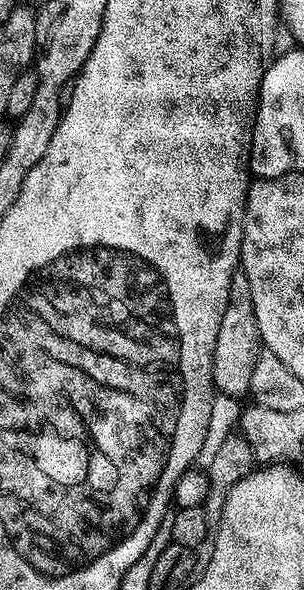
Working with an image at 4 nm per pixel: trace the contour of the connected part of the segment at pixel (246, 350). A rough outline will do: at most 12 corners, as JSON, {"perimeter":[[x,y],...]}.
{"perimeter":[[231,274],[214,389],[248,397],[262,350],[247,274]]}

